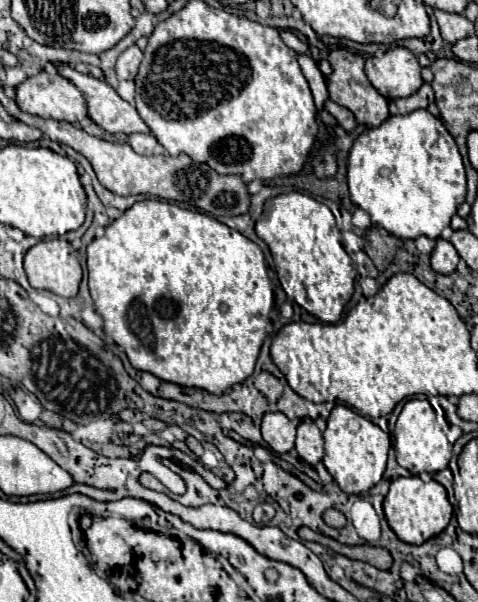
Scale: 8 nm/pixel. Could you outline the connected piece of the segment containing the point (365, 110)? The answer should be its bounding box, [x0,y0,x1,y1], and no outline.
[326,50,388,126]

